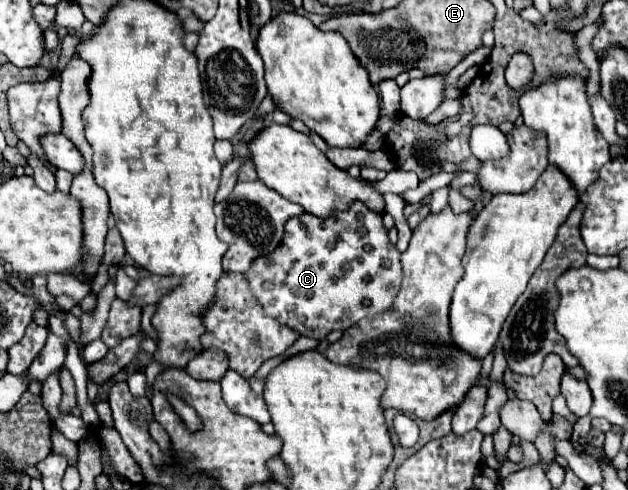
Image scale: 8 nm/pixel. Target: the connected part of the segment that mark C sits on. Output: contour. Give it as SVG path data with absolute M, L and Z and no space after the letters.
M353 202L351 210L335 212L331 218L315 218L303 212L287 222L281 244L263 258L255 258L255 264L243 274L249 288L267 316L277 318L279 324L289 326L301 336L323 340L333 330L347 330L359 320L371 320L391 308L403 280L401 252L389 242L383 216L375 210L367 210L363 202Z

